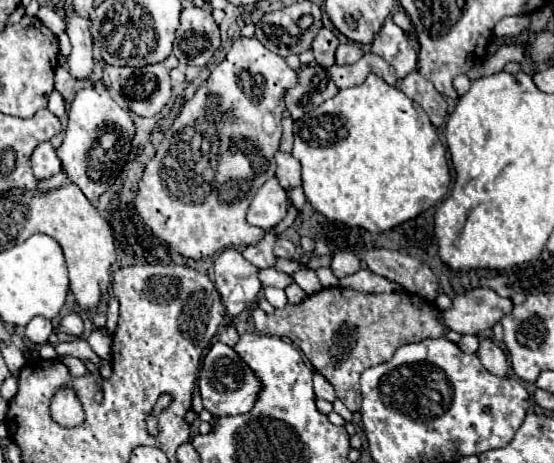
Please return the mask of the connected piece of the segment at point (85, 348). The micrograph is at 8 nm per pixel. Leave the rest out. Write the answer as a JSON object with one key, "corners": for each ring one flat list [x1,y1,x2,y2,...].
{"corners":[[75,338,75,340,71,340,71,342,61,342,61,344,57,344,55,346,55,350,57,350,57,354,59,356,75,356,75,358,79,358,79,360,83,360,83,362,93,362,97,368,101,368,101,358,91,350,91,346,83,340,83,338]]}

